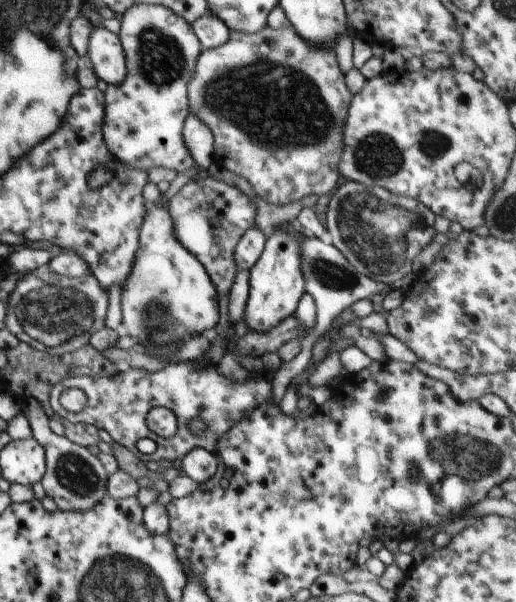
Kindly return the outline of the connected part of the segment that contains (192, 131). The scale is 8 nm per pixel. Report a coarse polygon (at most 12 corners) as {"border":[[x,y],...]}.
{"border":[[189,114],[182,132],[185,146],[201,169],[214,162],[214,136]]}

